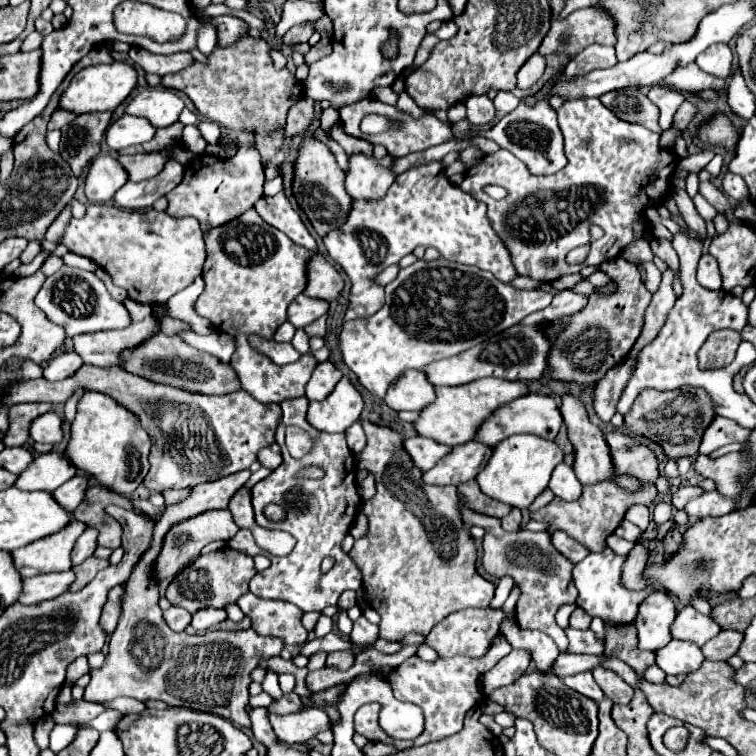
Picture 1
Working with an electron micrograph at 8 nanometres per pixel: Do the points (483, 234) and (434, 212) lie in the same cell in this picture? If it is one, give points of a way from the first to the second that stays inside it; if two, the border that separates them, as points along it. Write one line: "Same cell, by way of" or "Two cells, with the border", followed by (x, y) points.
Same cell, by way of (457, 227)

